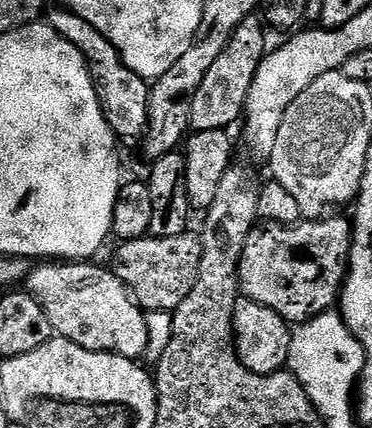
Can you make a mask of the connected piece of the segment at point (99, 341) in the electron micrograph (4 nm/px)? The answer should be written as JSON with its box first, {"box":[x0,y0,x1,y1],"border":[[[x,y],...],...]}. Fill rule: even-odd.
{"box":[28,260,150,359],"border":[[[74,260],[69,264],[40,264],[30,271],[28,279],[29,293],[34,295],[35,300],[44,308],[44,312],[48,316],[48,320],[54,325],[54,334],[60,338],[67,338],[72,344],[80,344],[80,348],[88,348],[92,352],[104,352],[105,354],[119,354],[125,358],[141,359],[141,354],[150,346],[150,326],[146,323],[148,318],[147,311],[143,310],[134,300],[133,294],[122,285],[122,281],[116,277],[113,272],[108,272],[102,266],[90,266],[94,264],[83,264],[81,261]]]}

